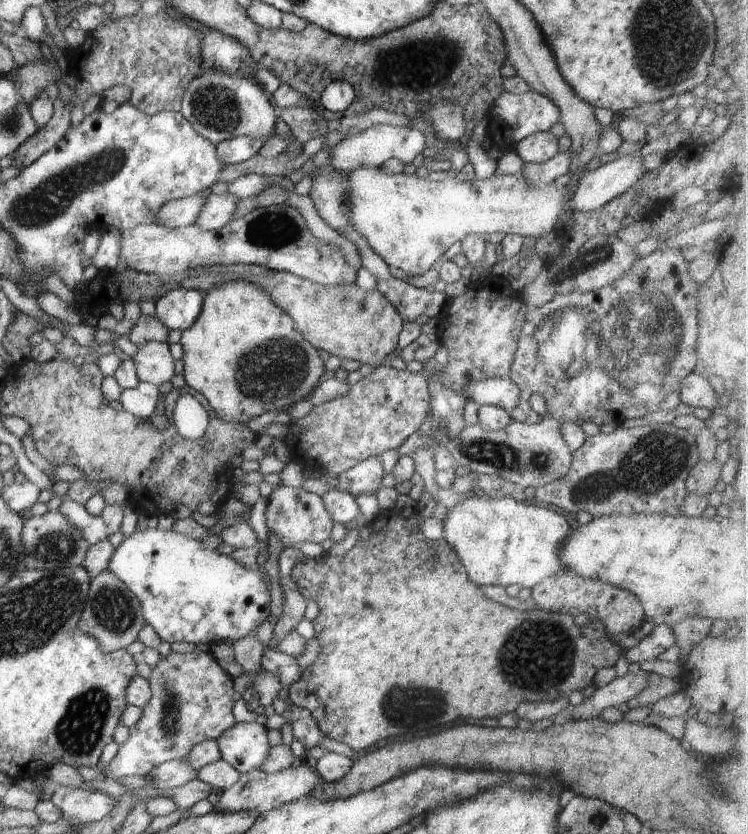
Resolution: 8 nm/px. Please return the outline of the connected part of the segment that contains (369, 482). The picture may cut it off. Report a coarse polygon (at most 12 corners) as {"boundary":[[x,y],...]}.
{"boundary":[[379,457],[337,476],[337,489],[352,494],[378,490],[385,477]]}

